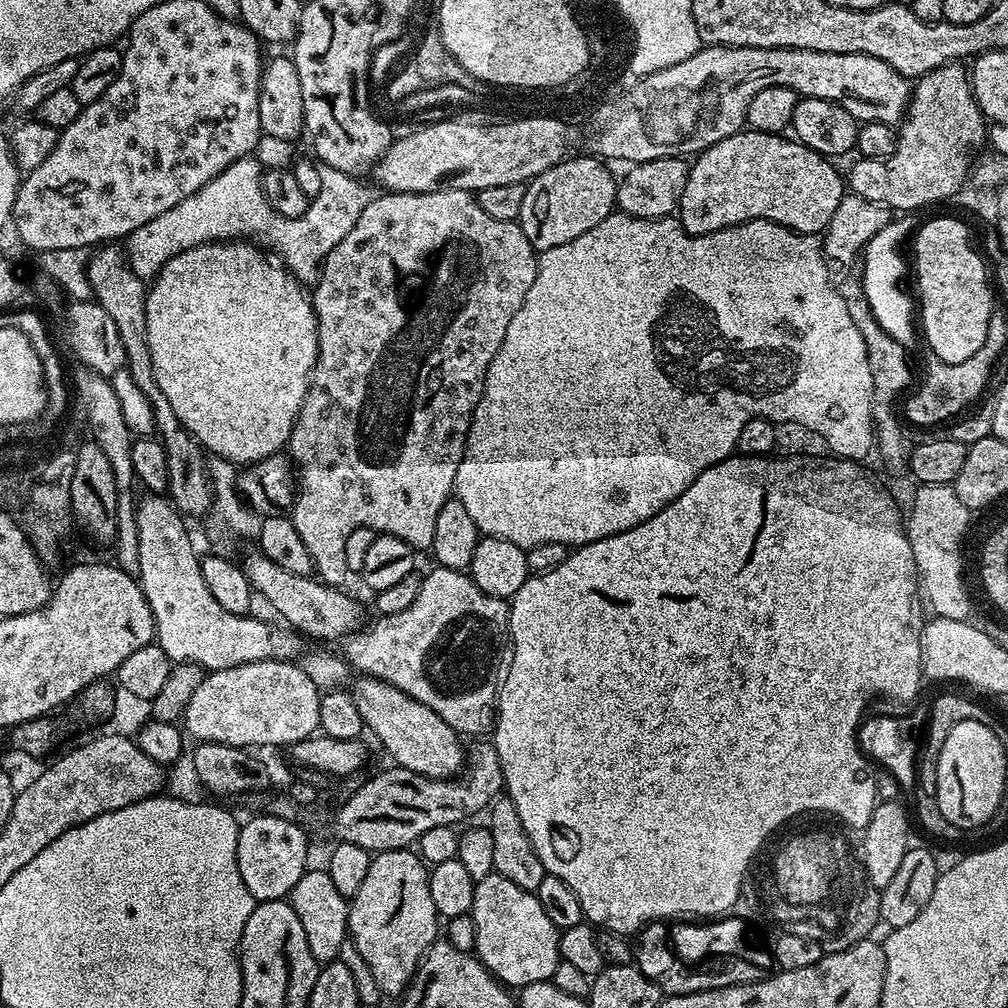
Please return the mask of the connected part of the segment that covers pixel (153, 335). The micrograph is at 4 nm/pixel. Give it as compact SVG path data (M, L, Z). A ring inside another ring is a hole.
M242 240L194 246L170 258L170 262L166 262L166 266L162 266L156 273L146 292L146 342L150 346L150 359L154 361L154 378L158 382L158 390L166 394L174 414L178 414L182 426L200 443L201 448L213 457L228 460L237 466L256 464L268 456L277 455L287 445L292 424L298 418L300 407L306 398L308 379L312 376L312 368L318 358L318 330L316 315L312 309L312 297L306 291L305 285L301 284L283 263L275 259L268 260L267 255L269 256L269 253L263 247Z

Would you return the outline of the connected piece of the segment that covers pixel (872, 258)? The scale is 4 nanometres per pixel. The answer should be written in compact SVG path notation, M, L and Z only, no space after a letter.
M917 211L901 213L889 219L886 226L878 230L877 234L874 234L874 238L862 250L862 260L864 256L863 299L867 301L872 316L879 326L889 336L898 341L901 347L909 350L914 348L913 345L916 340L918 342L918 332L913 299L911 302L900 284L906 272L906 266L900 254L900 246L907 237L908 239L911 237L911 234L918 229L921 222L921 215Z

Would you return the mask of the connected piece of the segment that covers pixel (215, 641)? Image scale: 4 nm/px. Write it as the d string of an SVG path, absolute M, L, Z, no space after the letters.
M160 494L145 495L145 500L141 499L136 506L137 526L138 526L138 581L140 588L145 594L146 602L153 612L153 622L155 624L155 643L159 644L162 650L166 650L166 654L171 658L173 664L199 664L205 670L215 670L218 668L229 668L230 666L242 666L250 662L262 662L263 660L287 660L295 661L301 655L302 647L297 643L299 637L290 631L287 627L279 626L275 628L272 624L267 624L264 620L255 620L255 615L239 616L238 614L230 614L230 610L226 610L218 603L218 598L214 598L214 594L210 594L210 590L206 586L206 578L202 578L202 570L200 569L201 557L196 556L196 548L192 545L192 540L188 537L188 528L184 525L185 517L181 515L171 499L165 498Z

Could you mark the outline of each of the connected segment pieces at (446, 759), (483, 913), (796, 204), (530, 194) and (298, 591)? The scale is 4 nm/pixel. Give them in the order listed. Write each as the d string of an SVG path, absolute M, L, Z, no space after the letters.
M361 675L359 679L350 688L354 706L358 706L358 714L362 714L365 729L376 735L377 742L396 759L393 761L399 767L439 780L455 777L461 771L466 762L465 745L460 745L458 733L442 722L430 706L422 706L422 702L375 676Z
M490 875L476 882L470 915L474 918L476 931L475 955L501 984L509 989L519 990L534 982L551 980L561 961L560 932L554 926L554 922L546 918L546 910L542 910L542 902L538 902L535 892L527 892L522 886L514 886L510 878Z
M741 130L699 153L691 161L686 190L682 190L678 209L680 225L691 236L714 234L723 228L745 224L751 220L769 220L797 234L823 233L834 210L838 210L838 202L842 202L846 194L845 177L832 165L835 163L829 157L819 156L799 140L787 140L786 137L787 135L774 132Z
M591 154L583 155L573 155L558 161L550 166L550 170L538 174L526 185L526 198L522 202L522 214L518 223L522 234L526 234L530 246L537 253L562 246L566 242L574 242L574 238L582 238L586 230L594 230L598 222L613 215L616 208L617 177L612 177L608 169L611 167L603 159Z
M255 554L242 560L242 567L252 584L253 593L260 596L281 616L283 623L297 633L316 638L318 640L343 641L345 636L360 631L365 627L364 608L352 596L347 596L340 586L333 586L321 582L315 575L303 576L290 574L290 570L282 570L270 558L263 554Z

